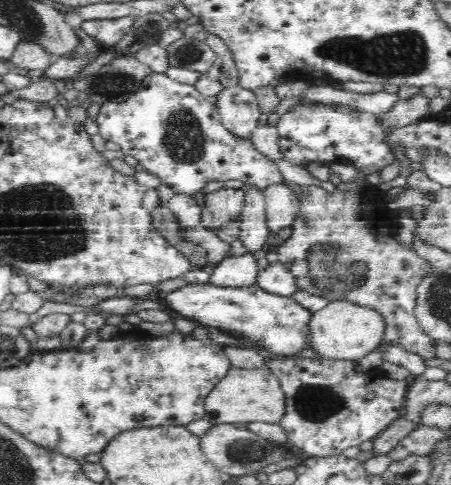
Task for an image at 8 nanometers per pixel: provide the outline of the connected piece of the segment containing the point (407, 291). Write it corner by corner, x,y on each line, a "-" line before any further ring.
284,178
281,182
291,190
297,202
297,215
291,223
290,236
278,247
276,253
278,261
284,263
295,278
295,288
324,297
329,302
347,301
359,307
373,309
382,317
385,339
401,345
423,359
435,357
431,350
431,337
421,329
414,316
415,287
432,271
431,260
423,258
415,245
399,241
397,211
389,207
391,197
387,195
387,191
373,184
355,191
337,188
327,191
319,185
305,185

